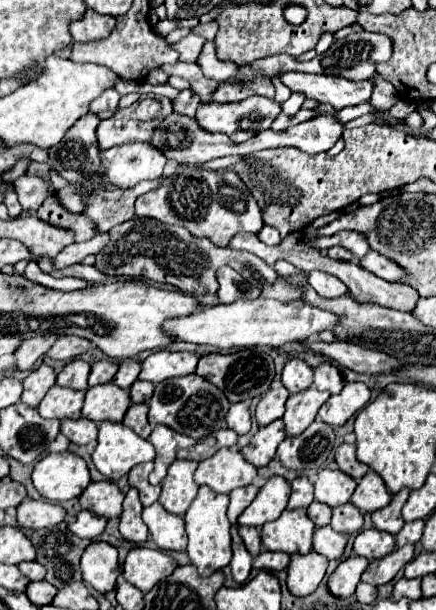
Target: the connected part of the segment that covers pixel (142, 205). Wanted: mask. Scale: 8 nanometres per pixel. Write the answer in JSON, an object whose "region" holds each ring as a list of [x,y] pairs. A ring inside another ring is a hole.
{"region":[[[179,166],[177,174],[169,176],[159,190],[147,192],[141,198],[137,198],[135,210],[137,210],[135,212],[137,218],[155,218],[163,224],[183,226],[195,238],[209,238],[219,248],[225,248],[237,232],[259,234],[259,230],[263,228],[263,218],[261,218],[257,202],[253,200],[249,190],[243,186],[243,182],[233,172],[209,172],[209,170],[203,170],[199,166]]]}

